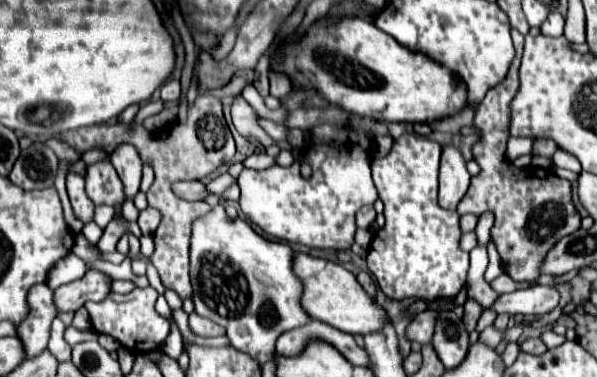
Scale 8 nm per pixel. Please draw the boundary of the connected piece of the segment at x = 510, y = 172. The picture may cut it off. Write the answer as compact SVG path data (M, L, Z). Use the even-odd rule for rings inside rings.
M511 29L511 37L515 47L515 61L507 77L487 91L473 119L473 125L481 131L481 135L479 141L471 147L471 151L481 171L471 179L469 191L461 199L457 211L459 215L473 213L477 217L491 211L495 215L495 223L491 227L491 239L497 245L505 273L513 281L535 281L539 277L539 267L547 251L559 239L575 233L581 227L581 215L573 205L569 181L557 177L549 169L533 165L525 169L515 167L505 157L505 147L499 145L499 141L507 141L509 137L509 103L519 89L519 63L523 55L523 35Z

